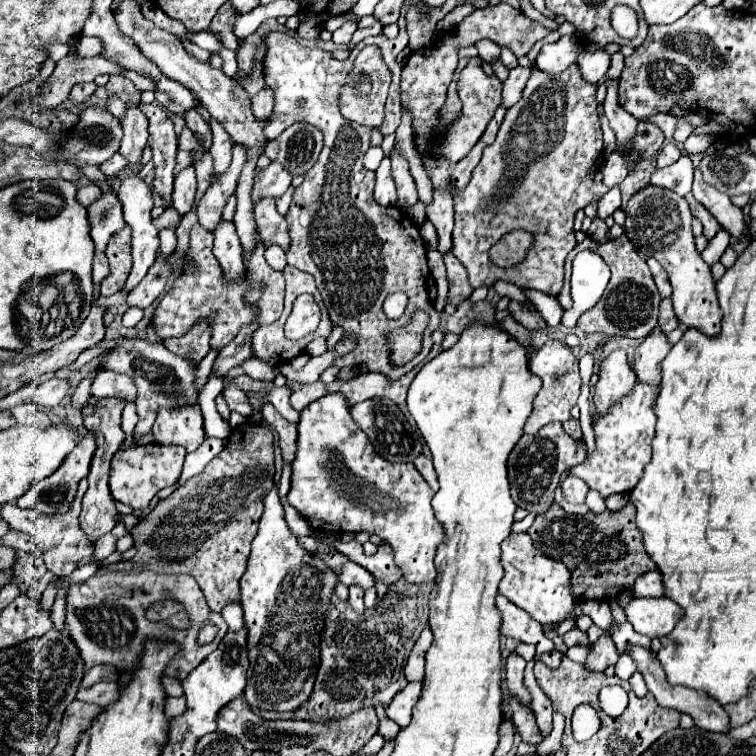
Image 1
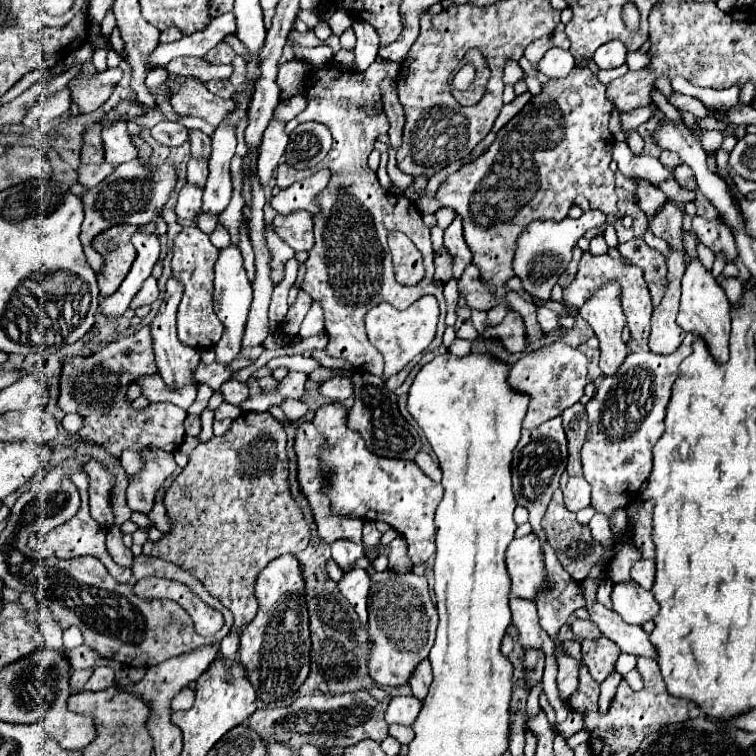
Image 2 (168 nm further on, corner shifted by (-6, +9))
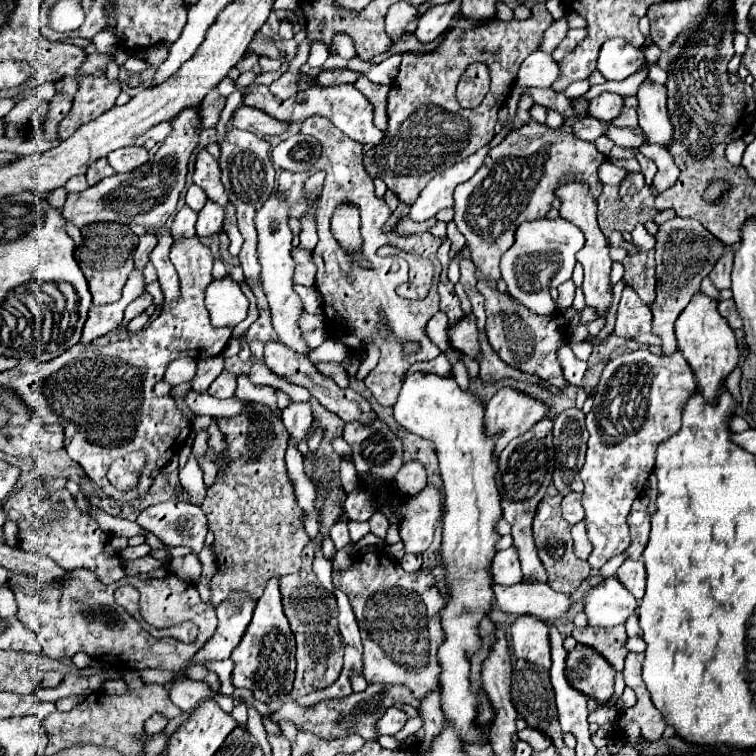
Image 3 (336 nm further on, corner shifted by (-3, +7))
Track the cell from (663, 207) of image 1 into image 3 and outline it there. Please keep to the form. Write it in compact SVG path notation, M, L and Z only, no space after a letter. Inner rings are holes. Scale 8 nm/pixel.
M698 292L676 320L676 338L680 352L684 354L694 372L698 392L704 396L704 400L708 400L708 404L716 404L724 380L740 360L736 336L728 322L718 314L718 302Z

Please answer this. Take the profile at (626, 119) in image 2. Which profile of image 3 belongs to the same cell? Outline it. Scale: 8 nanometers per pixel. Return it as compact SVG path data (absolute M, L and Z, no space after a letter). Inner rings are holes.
M588 116L584 120L578 120L576 124L572 124L572 134L580 140L586 140L586 142L594 142L598 136L602 136L604 130L606 130L604 122L592 120Z

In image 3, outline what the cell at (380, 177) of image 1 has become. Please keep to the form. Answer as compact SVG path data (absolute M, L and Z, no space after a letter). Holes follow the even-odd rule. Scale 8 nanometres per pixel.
M338 84L338 86L328 86L328 88L314 86L306 92L298 92L296 96L288 100L278 100L276 96L270 94L266 86L256 86L256 90L246 96L246 104L270 114L276 120L284 120L284 122L302 122L308 116L316 116L316 114L326 116L332 120L332 124L336 124L352 140L360 144L380 144L382 130L378 130L372 124L372 106L362 96L362 92L358 92L352 84Z

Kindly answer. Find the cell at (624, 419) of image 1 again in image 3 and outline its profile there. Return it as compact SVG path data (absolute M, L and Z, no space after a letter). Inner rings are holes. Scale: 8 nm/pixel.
M642 348L624 352L606 364L596 386L594 406L586 416L590 440L586 462L580 470L586 486L582 494L586 530L594 546L588 556L590 568L600 570L612 556L622 554L630 546L626 516L654 470L658 446L680 430L682 410L694 392L694 374L682 352L654 356Z

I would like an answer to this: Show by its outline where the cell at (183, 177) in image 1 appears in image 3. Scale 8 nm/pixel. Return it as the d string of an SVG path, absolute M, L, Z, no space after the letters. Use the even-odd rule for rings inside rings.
M184 206L184 210L180 210L174 216L174 222L170 226L170 234L176 240L180 240L180 238L192 238L192 236L196 236L194 224L196 224L196 212L192 212L188 206Z

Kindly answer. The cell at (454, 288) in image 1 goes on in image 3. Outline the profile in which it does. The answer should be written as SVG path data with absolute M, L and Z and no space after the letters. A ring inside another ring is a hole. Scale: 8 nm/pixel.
M484 280L478 282L478 292L486 298L486 334L490 346L496 350L496 354L512 368L518 368L520 372L536 374L542 380L550 382L556 388L566 388L568 382L562 376L562 366L556 358L558 348L564 344L564 314L560 310L552 314L536 314L528 308L524 308L516 298L512 298L508 292L498 292L490 288Z

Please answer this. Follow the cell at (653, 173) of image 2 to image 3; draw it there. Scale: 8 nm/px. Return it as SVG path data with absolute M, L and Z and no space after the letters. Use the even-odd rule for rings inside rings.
M602 162L600 168L598 168L598 178L602 184L620 184L624 178L626 178L626 170L624 168L618 168L614 166L612 162Z

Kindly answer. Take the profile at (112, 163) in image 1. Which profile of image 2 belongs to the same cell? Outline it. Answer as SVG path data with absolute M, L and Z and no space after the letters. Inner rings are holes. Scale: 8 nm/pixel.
M103 162L103 164L81 164L77 172L79 172L79 182L81 182L83 186L87 186L87 188L93 188L93 186L97 186L105 176L109 176L113 170L115 170L113 164Z

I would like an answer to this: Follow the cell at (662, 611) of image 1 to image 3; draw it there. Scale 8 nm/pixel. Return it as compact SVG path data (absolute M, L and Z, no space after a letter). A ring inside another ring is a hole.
M616 578L602 580L594 588L590 588L584 596L584 612L588 614L588 624L590 626L618 626L618 624L624 624L626 618L636 610L638 610L638 602Z

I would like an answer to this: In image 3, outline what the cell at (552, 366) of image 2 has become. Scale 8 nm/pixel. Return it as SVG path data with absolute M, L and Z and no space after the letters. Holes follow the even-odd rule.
M502 388L486 406L484 412L484 432L486 436L498 436L494 444L494 456L516 436L524 434L538 420L548 414L548 406L524 396L516 390Z

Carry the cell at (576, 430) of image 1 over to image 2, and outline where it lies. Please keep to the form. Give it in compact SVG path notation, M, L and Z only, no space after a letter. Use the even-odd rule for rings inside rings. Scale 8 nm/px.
M575 404L571 408L567 408L563 412L563 428L569 440L569 464L567 464L567 472L569 476L581 476L583 468L581 468L581 446L585 442L585 434L587 434L587 414L585 414L585 406L583 404Z

